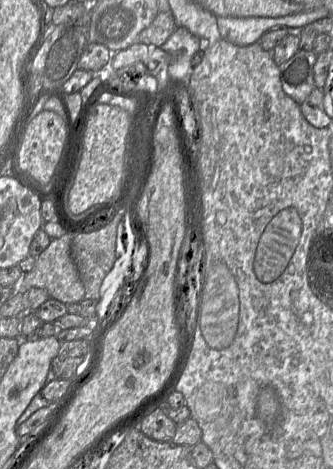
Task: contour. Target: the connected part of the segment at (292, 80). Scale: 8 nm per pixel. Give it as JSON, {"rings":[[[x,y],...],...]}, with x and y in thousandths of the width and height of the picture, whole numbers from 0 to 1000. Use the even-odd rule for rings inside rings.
{"rings":[[[898,107],[838,141],[847,188],[895,222],[913,217],[949,188],[943,139],[952,117],[946,109]]]}

